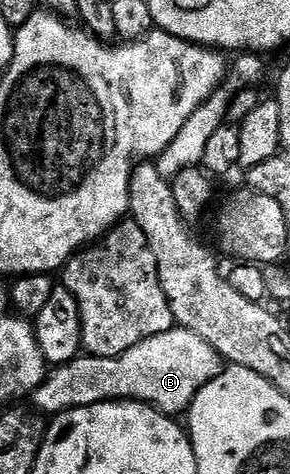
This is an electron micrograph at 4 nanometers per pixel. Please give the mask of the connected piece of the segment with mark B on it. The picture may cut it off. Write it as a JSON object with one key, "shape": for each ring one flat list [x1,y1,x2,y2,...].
{"shape":[[174,329,144,339,135,345,135,349,127,349,127,353,119,357,85,355,64,363,62,367,53,367,33,392,31,403,38,412,49,417,76,407,114,401,148,403,164,415,177,417,180,411,181,414,188,412,201,386,222,367,221,356,203,341,203,337,184,329]]}

